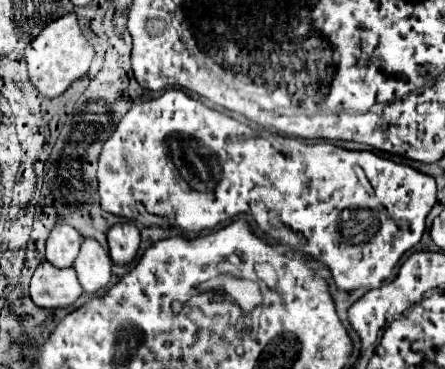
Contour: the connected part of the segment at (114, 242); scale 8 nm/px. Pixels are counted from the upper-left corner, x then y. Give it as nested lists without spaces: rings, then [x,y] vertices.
[[[118,223],[108,231],[110,259],[114,265],[130,265],[138,255],[140,233],[132,223]]]

